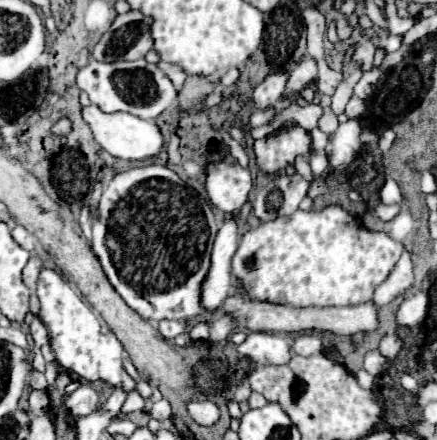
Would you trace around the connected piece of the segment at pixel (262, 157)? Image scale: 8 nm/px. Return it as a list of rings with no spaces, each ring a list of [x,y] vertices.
[[[284,121],[266,137],[256,139],[252,149],[256,155],[256,167],[260,173],[268,175],[276,175],[288,165],[294,165],[296,157],[310,161],[314,153],[310,131],[300,127],[296,121]]]

